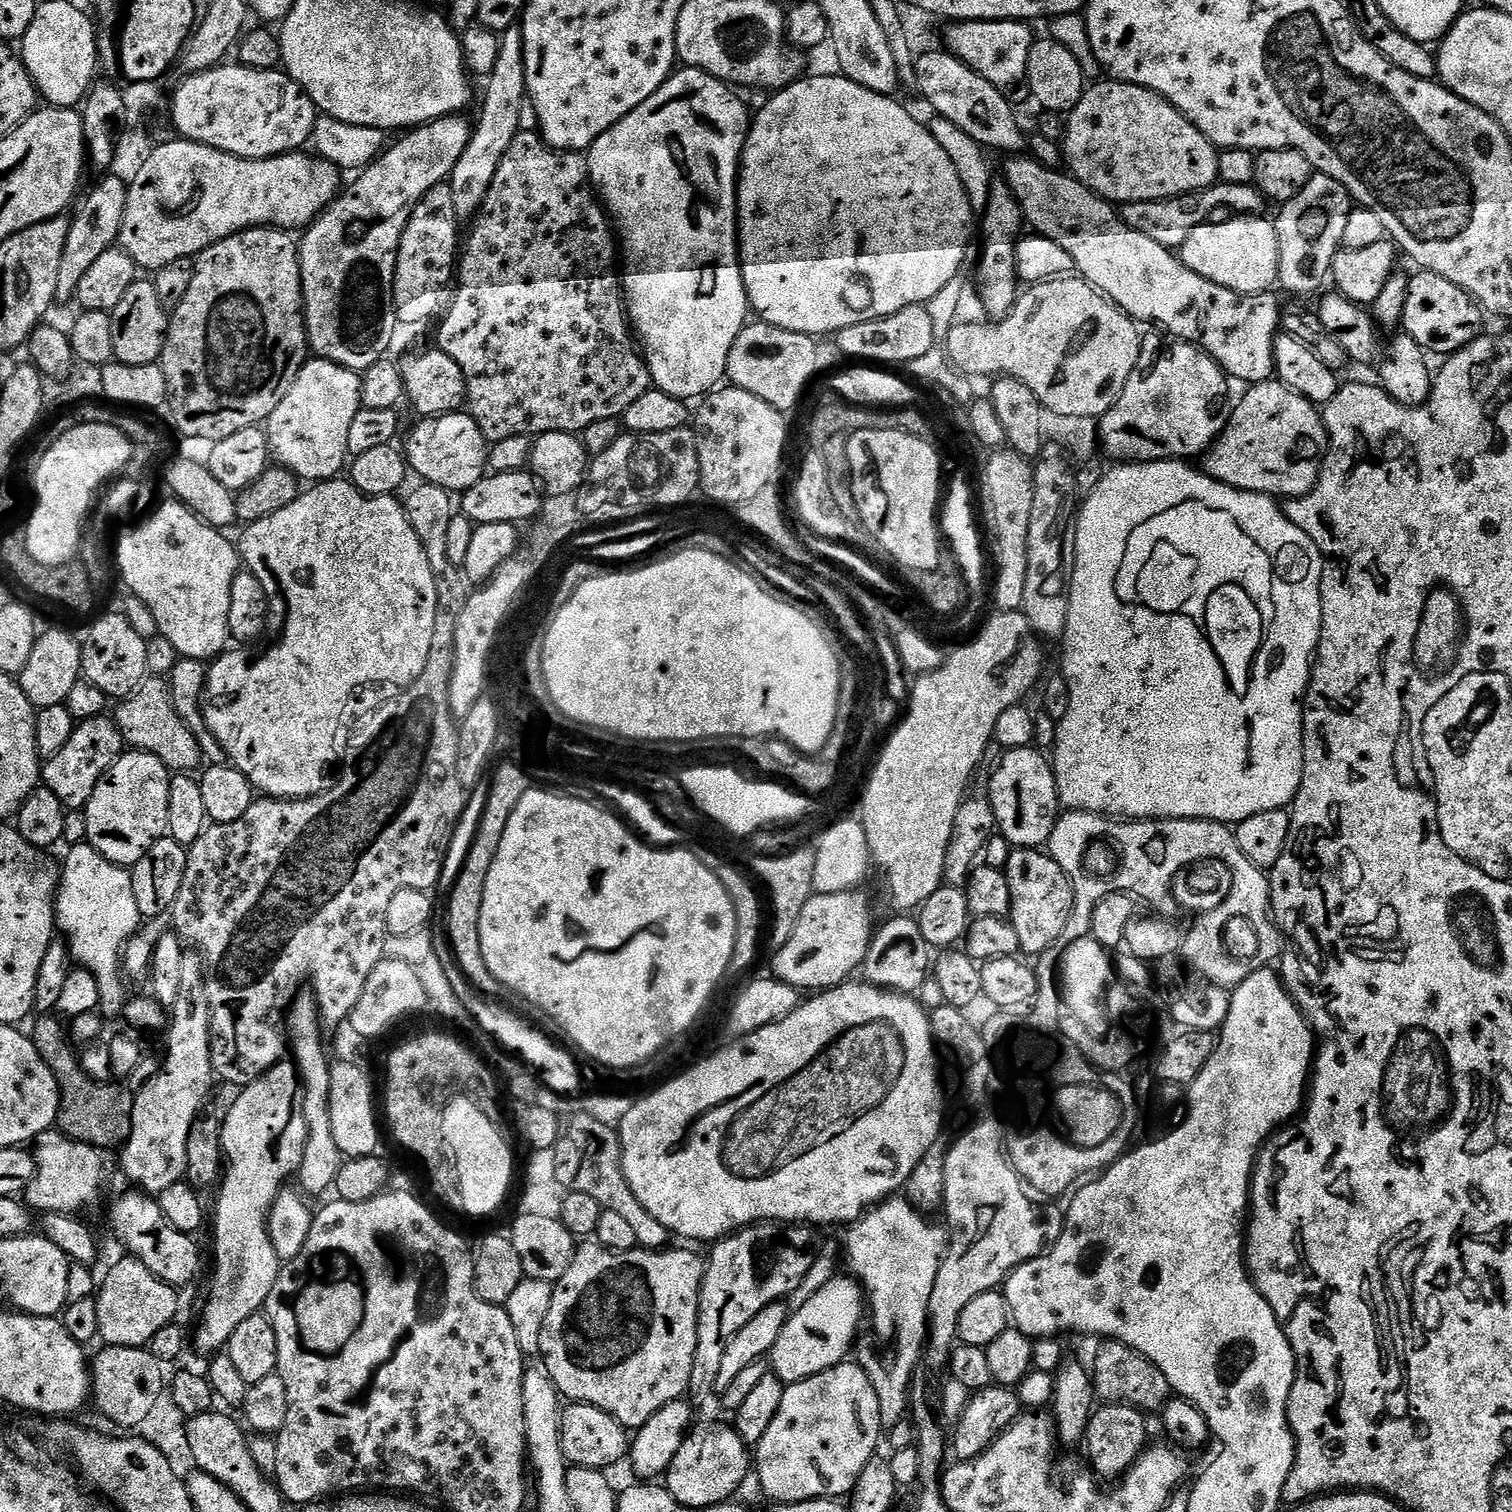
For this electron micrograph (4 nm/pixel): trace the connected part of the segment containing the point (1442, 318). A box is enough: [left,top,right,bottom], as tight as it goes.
[1403,270,1485,354]

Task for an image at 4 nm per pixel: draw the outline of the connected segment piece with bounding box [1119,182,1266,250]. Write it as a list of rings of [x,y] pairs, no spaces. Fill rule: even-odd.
[[[1217,182],[1202,192],[1187,192],[1181,196],[1171,196],[1168,200],[1130,202],[1123,205],[1119,213],[1124,219],[1124,224],[1138,230],[1138,234],[1146,234],[1146,238],[1154,238],[1154,242],[1162,246],[1179,250],[1186,242],[1186,238],[1190,238],[1190,234],[1198,230],[1198,226],[1209,223],[1215,217],[1212,215],[1220,207],[1233,208],[1233,213],[1242,216],[1264,216],[1264,204],[1266,205],[1266,198],[1255,183],[1234,185]]]

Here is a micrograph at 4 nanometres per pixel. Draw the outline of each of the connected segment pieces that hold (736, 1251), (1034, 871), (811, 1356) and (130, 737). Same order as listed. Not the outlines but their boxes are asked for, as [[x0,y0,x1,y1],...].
[[688,1222,817,1396],[1004,849,1074,955],[770,1274,866,1385],[114,679,201,774]]

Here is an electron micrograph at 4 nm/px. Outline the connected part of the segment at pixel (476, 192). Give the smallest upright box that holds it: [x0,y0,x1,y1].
[450,27,526,222]

